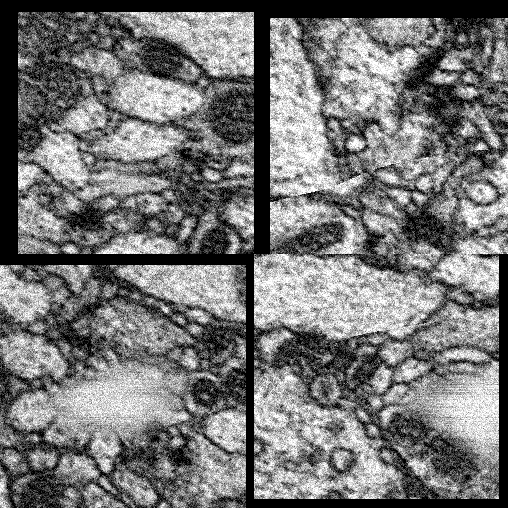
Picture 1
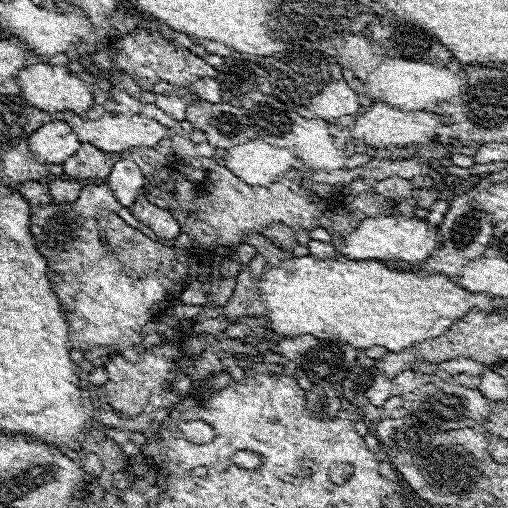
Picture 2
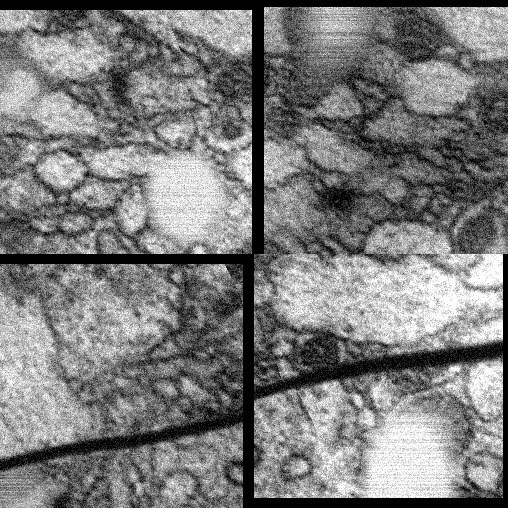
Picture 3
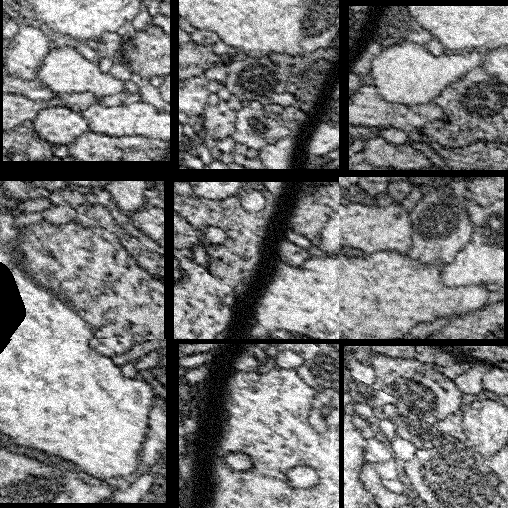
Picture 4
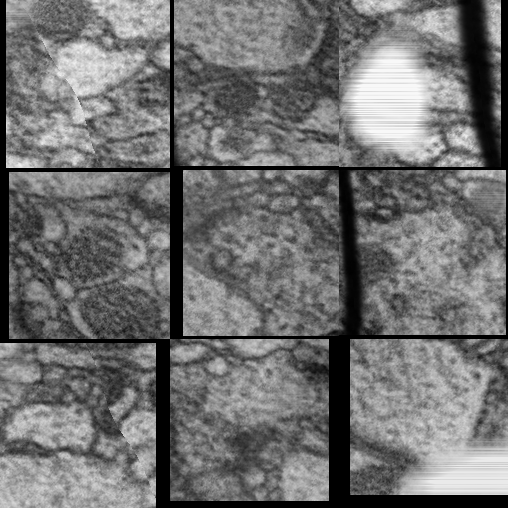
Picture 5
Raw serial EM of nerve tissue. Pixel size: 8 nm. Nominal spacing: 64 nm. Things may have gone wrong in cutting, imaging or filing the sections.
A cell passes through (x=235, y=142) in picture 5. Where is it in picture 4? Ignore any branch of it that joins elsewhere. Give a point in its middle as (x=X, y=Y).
(x=255, y=128)

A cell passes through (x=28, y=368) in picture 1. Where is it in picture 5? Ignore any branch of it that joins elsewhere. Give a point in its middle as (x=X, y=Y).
(x=432, y=87)

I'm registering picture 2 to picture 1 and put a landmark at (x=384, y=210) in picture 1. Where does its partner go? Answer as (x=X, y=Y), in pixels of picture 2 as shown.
(x=101, y=450)

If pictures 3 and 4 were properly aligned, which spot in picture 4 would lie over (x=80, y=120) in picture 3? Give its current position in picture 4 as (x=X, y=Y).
(x=85, y=79)

